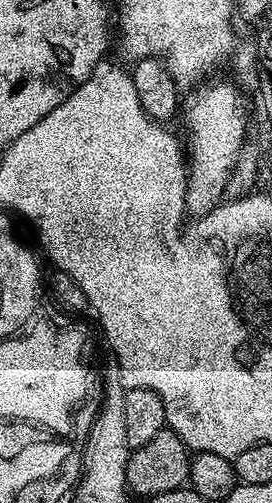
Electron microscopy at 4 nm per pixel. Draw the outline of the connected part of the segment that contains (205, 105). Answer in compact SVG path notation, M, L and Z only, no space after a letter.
M212 80L194 87L186 108L185 105L183 108L183 116L185 112L187 124L193 131L191 150L189 149L191 159L187 164L185 178L185 206L188 215L193 218L206 216L222 203L229 190L229 179L242 158L241 147L245 144L245 131L249 128L249 104L244 96L246 93L240 87L237 89L229 80Z

